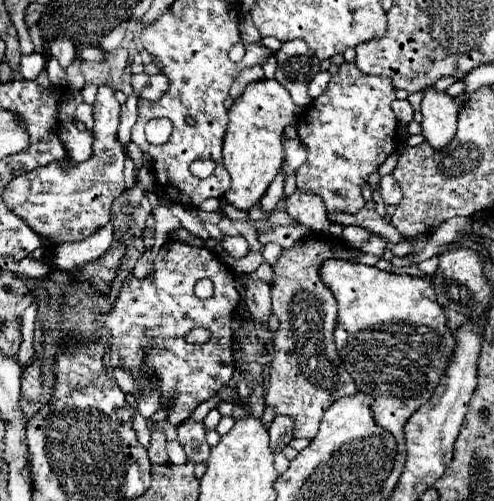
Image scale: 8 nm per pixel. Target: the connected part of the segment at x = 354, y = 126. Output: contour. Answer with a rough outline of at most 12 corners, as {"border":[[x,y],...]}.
{"border":[[342,63],[298,119],[296,189],[358,213],[396,149],[394,87]]}

